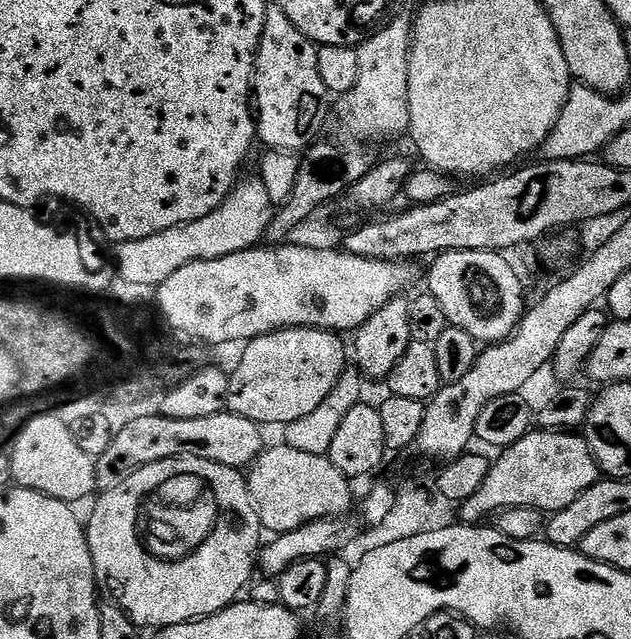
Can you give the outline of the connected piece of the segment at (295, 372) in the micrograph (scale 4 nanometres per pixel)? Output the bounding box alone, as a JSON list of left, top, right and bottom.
[228,329,347,427]

